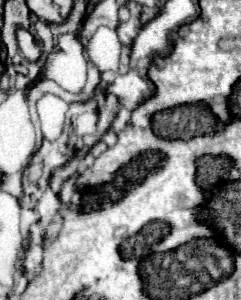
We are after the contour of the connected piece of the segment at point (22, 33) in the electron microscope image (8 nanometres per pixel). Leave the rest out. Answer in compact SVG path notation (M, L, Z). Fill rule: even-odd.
M18 30L16 36L18 36L18 46L20 46L24 58L30 62L38 62L42 56L42 48L36 42L36 38L28 30Z

